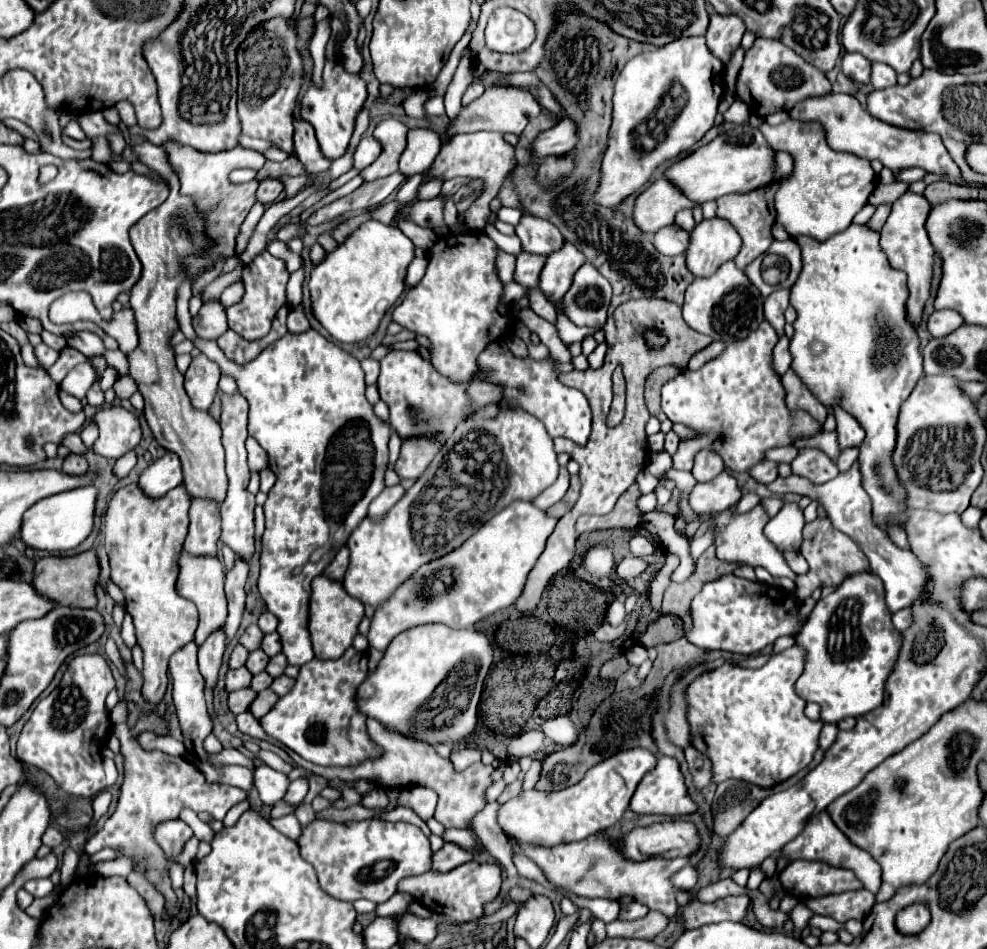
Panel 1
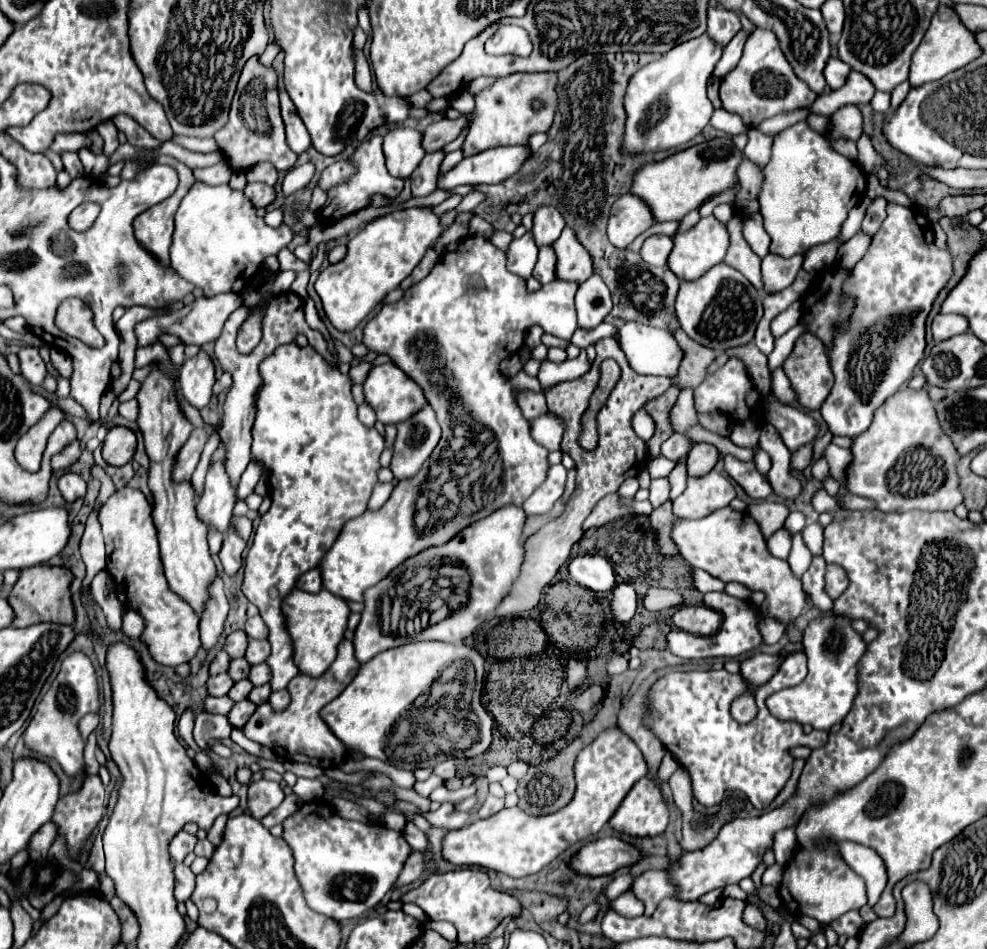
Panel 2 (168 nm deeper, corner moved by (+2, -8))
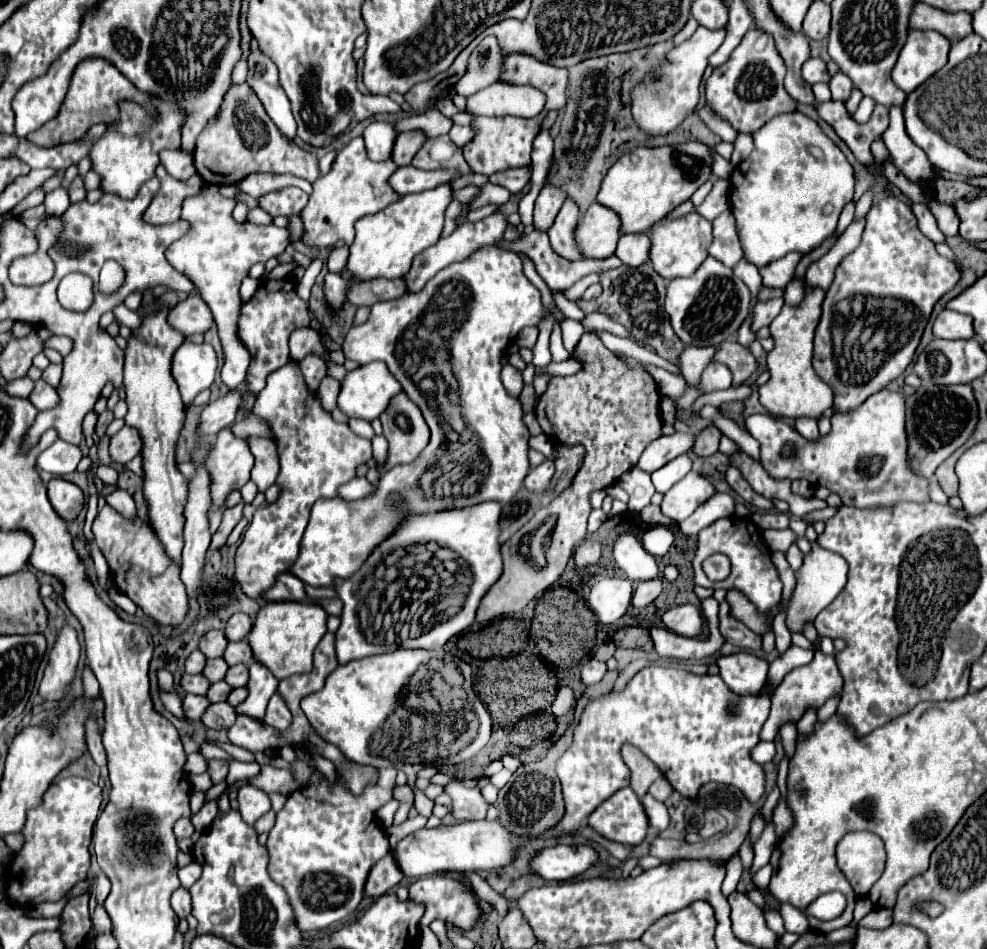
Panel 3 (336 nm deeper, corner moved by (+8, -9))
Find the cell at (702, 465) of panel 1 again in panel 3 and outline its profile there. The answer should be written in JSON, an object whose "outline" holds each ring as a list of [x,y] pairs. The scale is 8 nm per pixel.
{"outline":[[[709,423],[709,425],[699,433],[699,437],[695,439],[695,447],[693,447],[695,455],[701,455],[701,457],[713,455],[713,453],[717,451],[717,447],[719,447],[719,437],[721,437],[721,431],[719,431],[713,423]]]}

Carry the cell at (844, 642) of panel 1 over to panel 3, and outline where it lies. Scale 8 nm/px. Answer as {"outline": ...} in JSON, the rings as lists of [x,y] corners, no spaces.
{"outline":[[[817,651],[809,665],[795,667],[793,671],[789,671],[785,675],[783,683],[773,693],[773,697],[771,697],[771,713],[769,713],[769,719],[765,721],[765,725],[761,729],[761,741],[773,739],[783,723],[793,721],[793,719],[799,721],[809,705],[821,707],[829,697],[841,693],[841,685],[843,685],[843,679],[841,679],[841,673],[837,669],[835,655],[823,655],[821,651]]]}

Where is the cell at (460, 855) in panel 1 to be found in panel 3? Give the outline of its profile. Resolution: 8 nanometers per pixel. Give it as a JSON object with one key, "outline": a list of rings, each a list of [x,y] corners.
{"outline":[[[385,855],[377,865],[373,865],[367,881],[365,881],[365,895],[367,897],[381,897],[381,893],[387,893],[403,879],[403,873],[399,871],[397,863],[391,855]]]}

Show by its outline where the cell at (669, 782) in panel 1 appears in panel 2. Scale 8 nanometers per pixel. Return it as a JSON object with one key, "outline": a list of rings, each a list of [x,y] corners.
{"outline":[[[645,776],[625,796],[609,824],[629,836],[657,836],[669,826],[669,808],[659,784]]]}

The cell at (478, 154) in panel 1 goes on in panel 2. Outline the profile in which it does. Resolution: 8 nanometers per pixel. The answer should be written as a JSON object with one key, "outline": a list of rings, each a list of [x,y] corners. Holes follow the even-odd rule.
{"outline":[[[537,72],[537,74],[511,74],[505,78],[497,78],[497,82],[475,96],[475,110],[469,134],[461,146],[463,156],[475,156],[475,152],[483,152],[487,148],[497,146],[527,146],[527,138],[535,132],[547,132],[555,110],[557,110],[557,74],[555,72]],[[539,100],[543,106],[539,110],[533,108],[533,102]]]}

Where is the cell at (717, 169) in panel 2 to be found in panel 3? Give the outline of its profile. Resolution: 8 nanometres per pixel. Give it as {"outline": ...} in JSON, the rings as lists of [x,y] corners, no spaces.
{"outline":[[[681,143],[665,147],[639,147],[621,157],[601,181],[597,203],[613,209],[621,221],[621,233],[641,233],[687,201],[707,177],[711,177],[711,147]]]}

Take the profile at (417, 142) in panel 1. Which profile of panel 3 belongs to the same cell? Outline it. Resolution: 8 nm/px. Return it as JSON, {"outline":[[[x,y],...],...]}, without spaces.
{"outline":[[[373,121],[363,131],[365,149],[367,149],[369,159],[373,159],[373,161],[387,161],[391,157],[391,149],[393,149],[395,137],[397,137],[397,133],[395,133],[391,123]]]}

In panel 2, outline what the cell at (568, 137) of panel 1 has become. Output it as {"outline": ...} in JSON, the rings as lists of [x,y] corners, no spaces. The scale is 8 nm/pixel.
{"outline":[[[529,146],[491,148],[463,158],[451,172],[437,180],[437,188],[451,190],[459,184],[499,184],[517,174],[531,158],[533,152]]]}

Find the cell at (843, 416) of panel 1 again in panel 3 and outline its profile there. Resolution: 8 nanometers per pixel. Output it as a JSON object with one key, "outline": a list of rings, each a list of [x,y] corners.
{"outline":[[[891,195],[871,205],[861,243],[839,263],[835,279],[827,289],[823,315],[815,331],[813,367],[833,389],[835,411],[849,411],[861,405],[871,393],[881,391],[889,381],[897,379],[907,369],[935,303],[949,293],[959,279],[961,273],[949,259],[941,257],[935,243],[917,229],[917,219],[903,201]]]}

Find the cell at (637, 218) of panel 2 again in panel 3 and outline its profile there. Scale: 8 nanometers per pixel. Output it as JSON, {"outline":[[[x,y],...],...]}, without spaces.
{"outline":[[[599,203],[589,205],[589,209],[579,219],[575,229],[577,249],[587,259],[605,259],[613,255],[619,239],[619,217]]]}

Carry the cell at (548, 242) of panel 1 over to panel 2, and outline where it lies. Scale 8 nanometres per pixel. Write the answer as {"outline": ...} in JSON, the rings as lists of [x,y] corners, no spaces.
{"outline":[[[551,206],[539,208],[533,216],[533,228],[531,228],[535,244],[539,248],[541,246],[551,246],[559,238],[563,226],[565,226],[565,222],[555,208],[551,208]]]}

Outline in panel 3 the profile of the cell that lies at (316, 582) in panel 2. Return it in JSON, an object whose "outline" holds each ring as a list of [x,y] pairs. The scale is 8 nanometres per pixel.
{"outline":[[[281,573],[261,597],[265,601],[305,601],[305,587],[293,573]]]}

